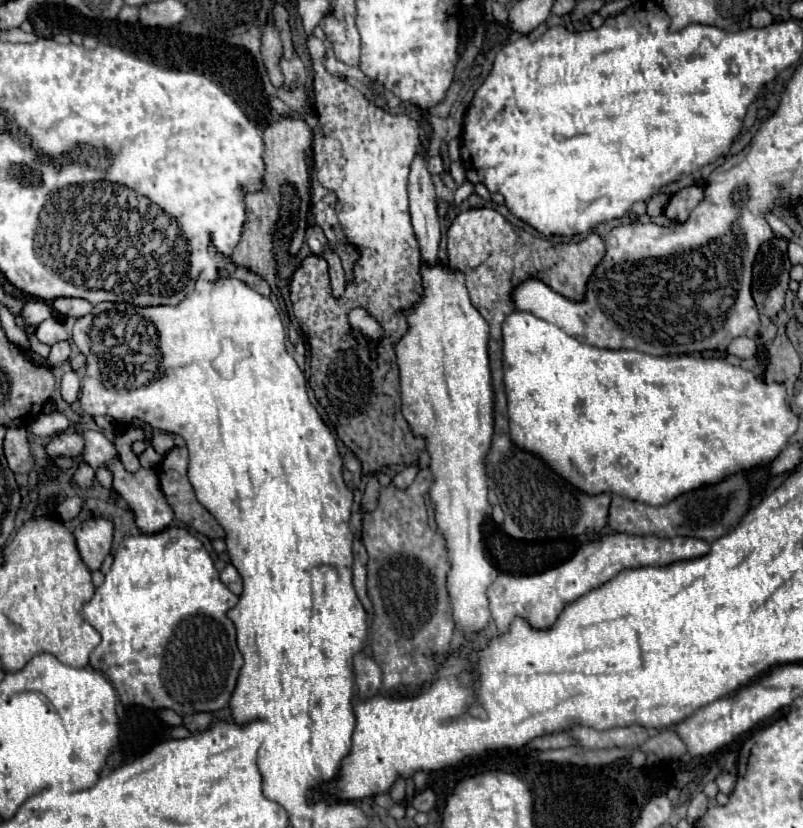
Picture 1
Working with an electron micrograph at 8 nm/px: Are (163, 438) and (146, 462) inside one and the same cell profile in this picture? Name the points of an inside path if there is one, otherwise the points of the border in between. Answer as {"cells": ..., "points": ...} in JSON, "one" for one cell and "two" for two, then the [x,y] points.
{"cells":"two","points":[[149,444],[161,456],[163,456]]}

